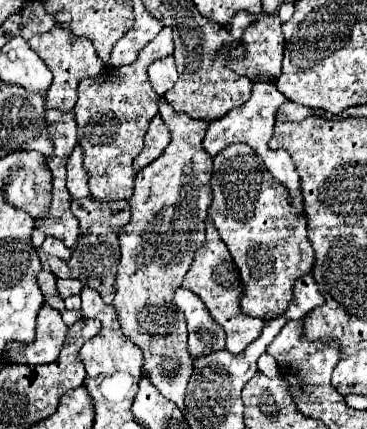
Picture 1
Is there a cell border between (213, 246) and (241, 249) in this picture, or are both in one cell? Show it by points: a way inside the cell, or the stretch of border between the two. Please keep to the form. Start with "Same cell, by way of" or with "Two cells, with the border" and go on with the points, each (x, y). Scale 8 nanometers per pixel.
Two cells, with the border (209, 219), (214, 222), (222, 241), (224, 241), (229, 252), (232, 254), (236, 267), (240, 270), (242, 283), (244, 284), (244, 296), (240, 304)

